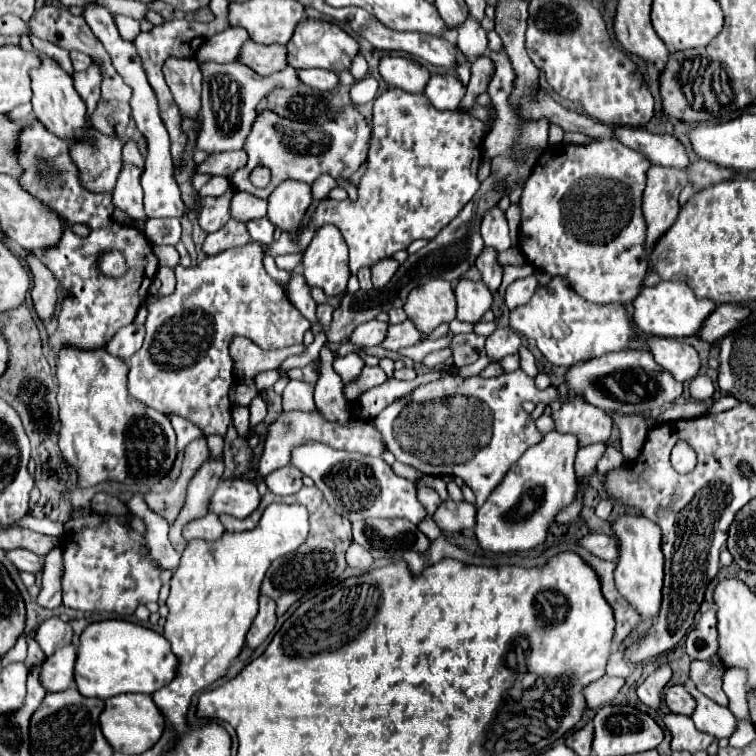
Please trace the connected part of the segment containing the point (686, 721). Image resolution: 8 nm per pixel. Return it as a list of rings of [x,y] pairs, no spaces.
[[[669,712],[669,714],[663,714],[663,722],[673,736],[671,750],[697,752],[697,750],[705,750],[713,742],[713,736],[709,736],[707,732],[697,732],[689,716],[679,716]]]

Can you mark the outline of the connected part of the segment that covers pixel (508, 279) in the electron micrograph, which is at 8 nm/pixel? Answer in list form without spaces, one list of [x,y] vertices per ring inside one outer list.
[[[523,264],[523,266],[505,266],[505,271],[503,271],[503,279],[497,293],[504,295],[505,290],[513,280],[517,278],[523,278],[527,274],[533,274],[533,266],[531,264]]]

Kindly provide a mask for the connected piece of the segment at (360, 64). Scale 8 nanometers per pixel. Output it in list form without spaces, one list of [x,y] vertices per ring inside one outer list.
[[[359,54],[359,56],[353,60],[353,66],[351,66],[351,70],[349,70],[349,72],[355,76],[355,80],[365,78],[365,74],[367,74],[367,60]]]

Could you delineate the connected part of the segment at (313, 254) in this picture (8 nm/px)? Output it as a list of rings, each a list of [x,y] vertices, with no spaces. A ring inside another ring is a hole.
[[[331,224],[317,228],[309,248],[303,252],[303,276],[309,286],[319,286],[327,296],[347,290],[349,248],[341,232]]]

